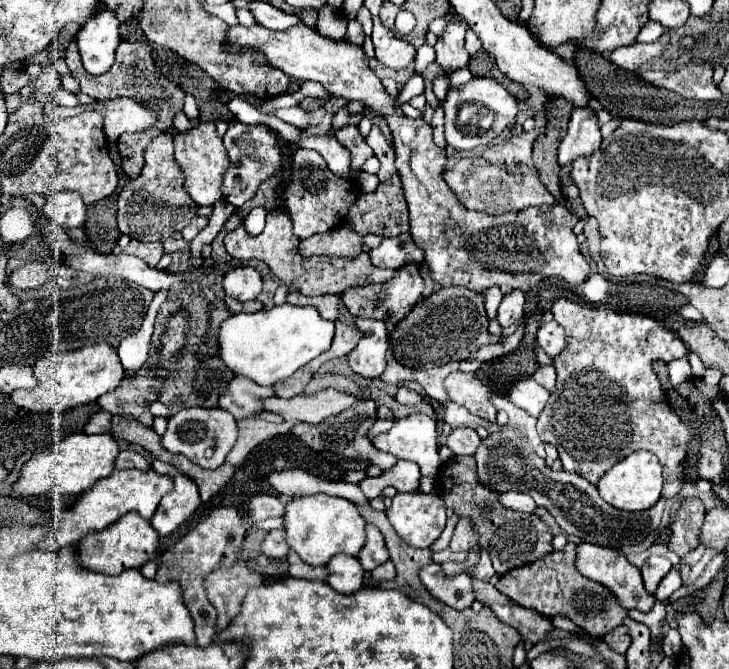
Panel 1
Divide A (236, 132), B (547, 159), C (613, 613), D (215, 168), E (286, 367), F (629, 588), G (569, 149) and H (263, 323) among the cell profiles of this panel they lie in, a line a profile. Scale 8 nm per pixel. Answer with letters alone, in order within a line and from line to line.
A
B
C
D
E H
F
G

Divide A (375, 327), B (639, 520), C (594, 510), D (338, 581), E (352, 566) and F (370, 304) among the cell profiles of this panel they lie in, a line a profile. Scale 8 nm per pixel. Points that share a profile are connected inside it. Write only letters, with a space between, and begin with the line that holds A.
A
B C
D E
F

